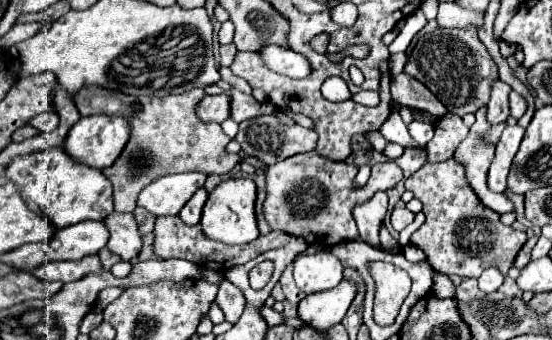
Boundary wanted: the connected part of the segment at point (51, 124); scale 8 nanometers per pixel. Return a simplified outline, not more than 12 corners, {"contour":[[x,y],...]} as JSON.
{"contour":[[55,112],[39,114],[29,124],[39,132],[57,128],[59,116]]}

